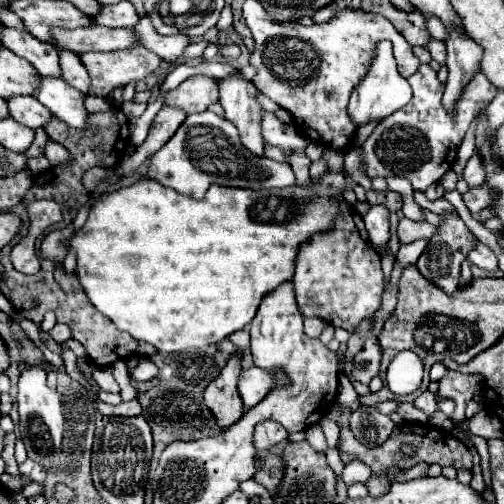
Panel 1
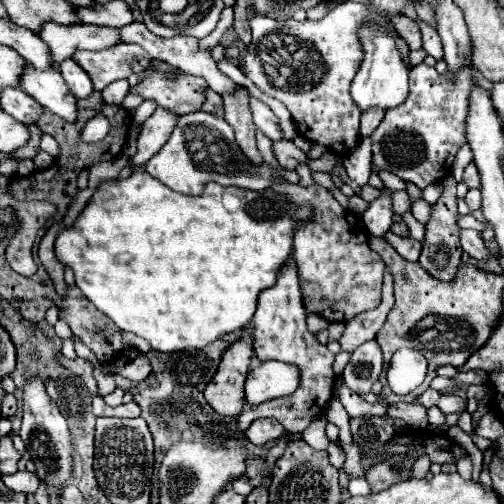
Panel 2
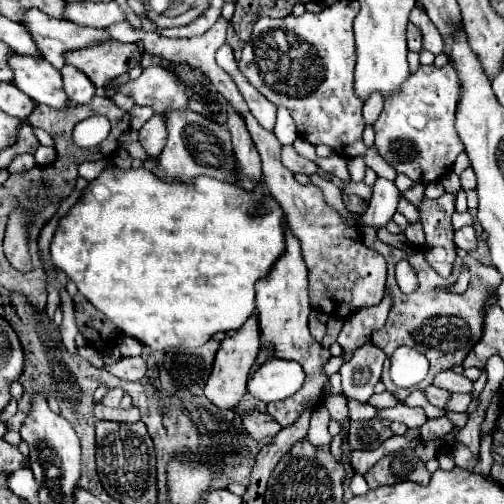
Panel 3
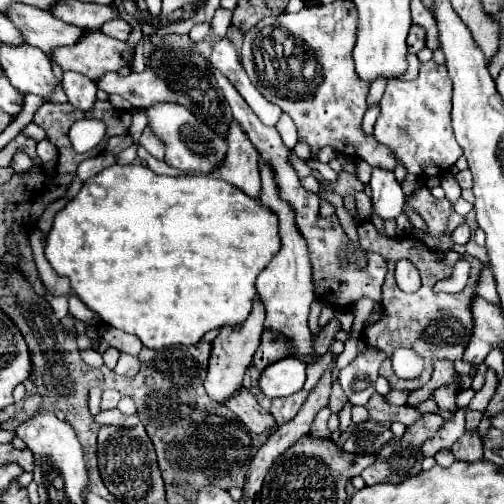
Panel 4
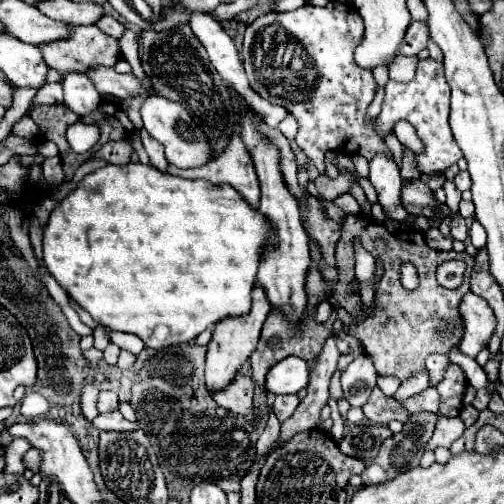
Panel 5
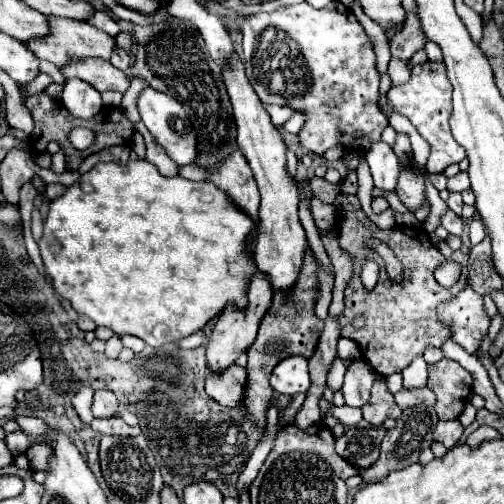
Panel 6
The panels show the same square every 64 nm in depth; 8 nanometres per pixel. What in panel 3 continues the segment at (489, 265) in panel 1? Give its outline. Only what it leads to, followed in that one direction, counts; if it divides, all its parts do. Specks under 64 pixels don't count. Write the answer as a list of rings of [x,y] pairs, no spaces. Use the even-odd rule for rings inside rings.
[[[464,226],[460,230],[454,232],[454,240],[456,240],[456,246],[458,248],[464,248],[464,250],[472,250],[476,246],[476,232],[472,226]]]

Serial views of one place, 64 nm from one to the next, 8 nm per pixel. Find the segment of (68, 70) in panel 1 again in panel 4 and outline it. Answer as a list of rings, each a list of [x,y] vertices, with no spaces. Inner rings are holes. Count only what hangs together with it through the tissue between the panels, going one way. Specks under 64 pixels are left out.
[[[64,72],[62,88],[74,108],[90,110],[96,102],[96,84],[88,76],[80,76],[80,72]]]

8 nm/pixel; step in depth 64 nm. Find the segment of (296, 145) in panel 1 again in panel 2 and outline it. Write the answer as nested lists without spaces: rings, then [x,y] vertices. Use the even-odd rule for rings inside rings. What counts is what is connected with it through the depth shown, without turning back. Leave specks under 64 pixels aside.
[[[250,94],[250,110],[252,110],[254,124],[256,124],[258,130],[262,130],[272,140],[280,140],[282,138],[282,132],[278,128],[278,118],[274,116],[274,112],[262,100],[258,100],[252,94]]]

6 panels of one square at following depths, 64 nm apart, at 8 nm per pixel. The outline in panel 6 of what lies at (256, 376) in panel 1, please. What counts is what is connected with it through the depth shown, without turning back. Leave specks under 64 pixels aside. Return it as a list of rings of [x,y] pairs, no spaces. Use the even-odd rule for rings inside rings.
[[[288,356],[272,372],[270,384],[276,392],[292,396],[292,394],[308,394],[308,388],[312,386],[310,372],[308,372],[308,360],[302,356]]]

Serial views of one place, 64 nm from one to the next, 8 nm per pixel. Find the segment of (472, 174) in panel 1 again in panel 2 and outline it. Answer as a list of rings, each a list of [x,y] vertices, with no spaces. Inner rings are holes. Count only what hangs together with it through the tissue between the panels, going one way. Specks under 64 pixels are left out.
[[[468,164],[464,170],[464,180],[462,180],[468,188],[480,188],[480,176],[476,172],[474,164]]]

